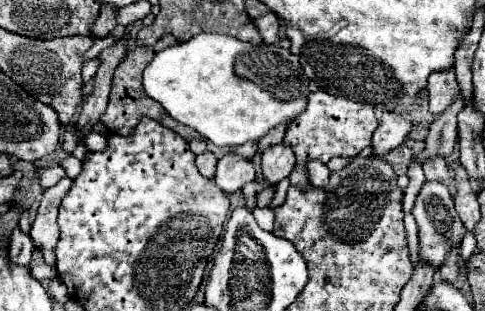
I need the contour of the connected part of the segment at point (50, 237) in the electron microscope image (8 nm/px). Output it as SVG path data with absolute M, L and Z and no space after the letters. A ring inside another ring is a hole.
M65 176L57 185L44 190L42 202L38 208L38 216L36 216L32 230L30 230L30 238L34 240L36 248L42 250L44 262L50 266L55 265L55 247L58 242L58 234L60 234L58 224L56 224L58 206L70 190L71 184L72 180Z

